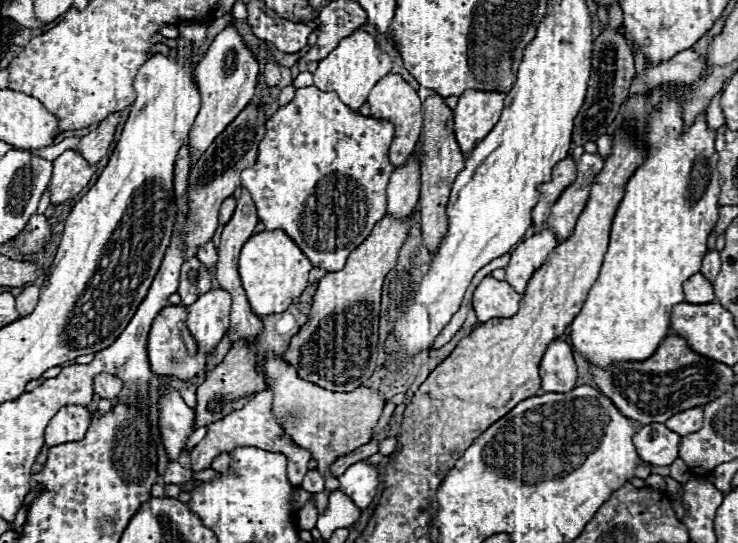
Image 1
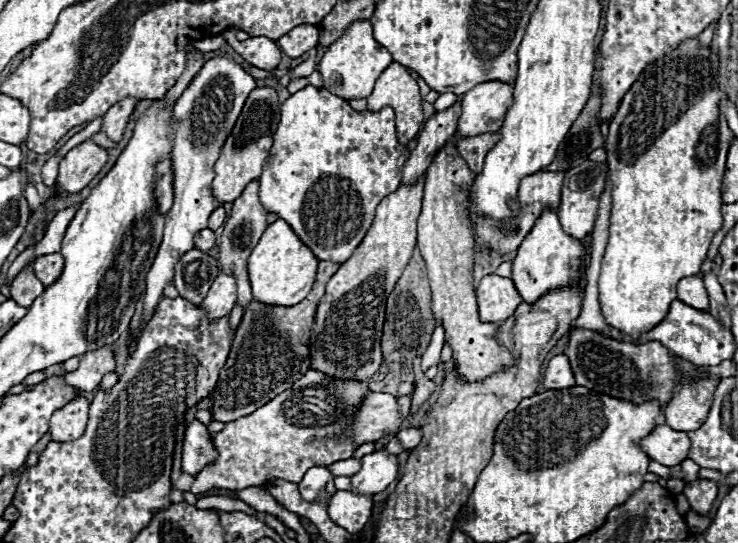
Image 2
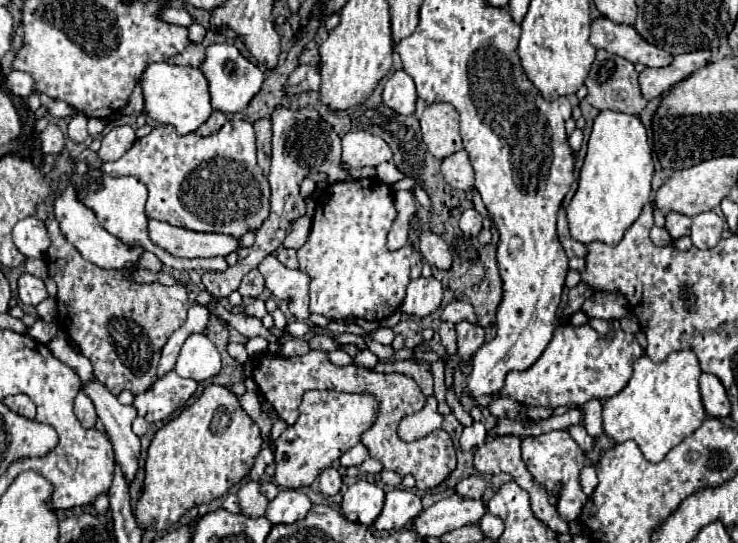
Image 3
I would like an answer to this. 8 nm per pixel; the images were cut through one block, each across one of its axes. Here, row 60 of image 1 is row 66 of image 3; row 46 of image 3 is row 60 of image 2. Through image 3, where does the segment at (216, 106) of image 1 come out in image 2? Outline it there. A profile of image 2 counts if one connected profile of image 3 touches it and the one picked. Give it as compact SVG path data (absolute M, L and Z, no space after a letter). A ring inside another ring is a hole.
M218 54L202 66L202 70L194 76L190 86L174 104L174 118L180 118L180 126L174 134L174 148L170 154L174 162L174 206L166 214L164 240L146 276L146 296L140 330L152 318L156 304L162 300L164 288L172 282L174 266L188 250L194 248L196 232L208 226L208 216L218 208L218 202L212 198L210 192L210 184L214 178L212 168L252 88L256 88L256 80L230 54Z

